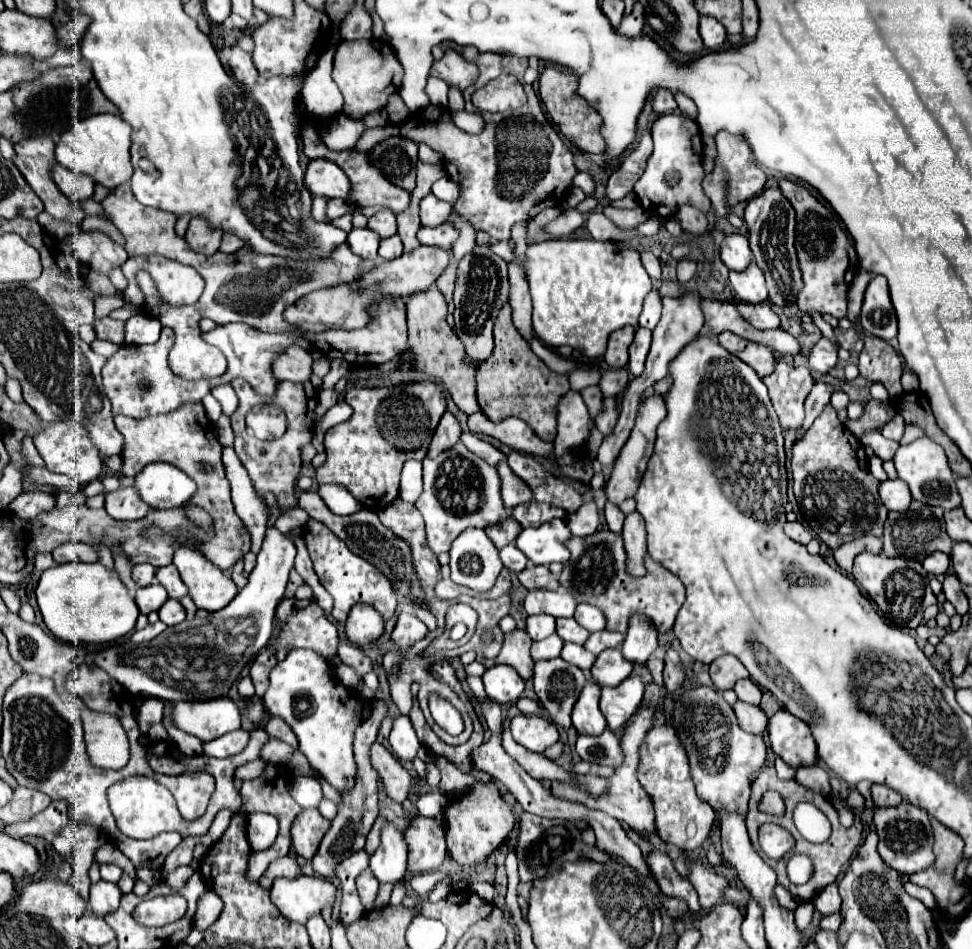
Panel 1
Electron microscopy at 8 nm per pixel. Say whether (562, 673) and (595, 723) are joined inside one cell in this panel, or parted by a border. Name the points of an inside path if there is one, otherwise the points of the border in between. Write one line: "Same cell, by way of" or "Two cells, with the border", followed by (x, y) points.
Two cells, with the border (573, 726), (571, 713), (574, 704), (578, 701), (584, 686), (590, 680)

